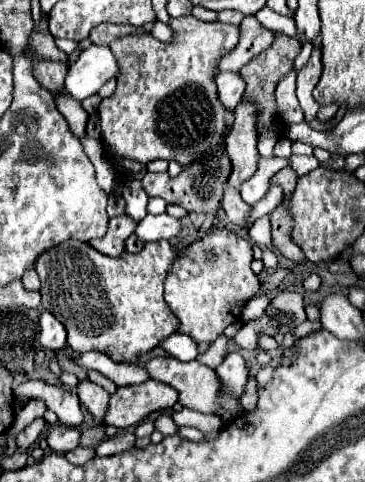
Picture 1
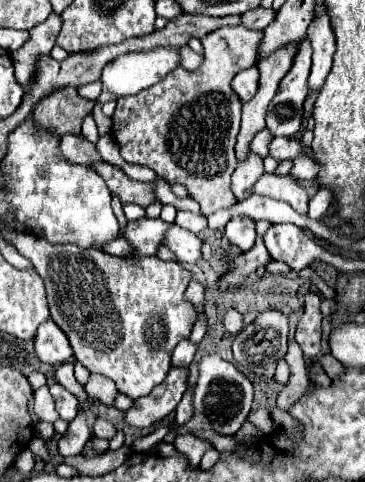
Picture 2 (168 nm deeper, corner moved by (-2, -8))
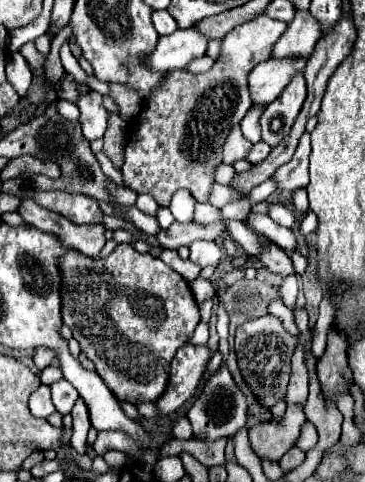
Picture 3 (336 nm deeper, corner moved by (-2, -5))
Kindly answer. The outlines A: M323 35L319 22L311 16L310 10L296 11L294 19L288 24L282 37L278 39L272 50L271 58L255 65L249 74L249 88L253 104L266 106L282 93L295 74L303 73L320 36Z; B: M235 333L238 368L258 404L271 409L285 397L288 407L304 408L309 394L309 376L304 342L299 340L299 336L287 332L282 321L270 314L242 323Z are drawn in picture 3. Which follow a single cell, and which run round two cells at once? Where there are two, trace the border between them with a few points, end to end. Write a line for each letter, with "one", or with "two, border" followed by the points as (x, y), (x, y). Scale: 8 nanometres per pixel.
A: two, border (308, 57), (300, 55), (282, 59), (271, 58)
B: two, border (299, 340), (290, 358), (290, 375), (285, 396)

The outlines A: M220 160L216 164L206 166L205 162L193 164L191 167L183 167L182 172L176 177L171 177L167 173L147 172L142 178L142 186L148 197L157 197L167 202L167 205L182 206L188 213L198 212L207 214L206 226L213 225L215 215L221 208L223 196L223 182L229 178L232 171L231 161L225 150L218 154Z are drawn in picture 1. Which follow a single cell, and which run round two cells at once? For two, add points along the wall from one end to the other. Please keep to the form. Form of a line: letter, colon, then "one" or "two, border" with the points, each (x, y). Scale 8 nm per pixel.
A: one

